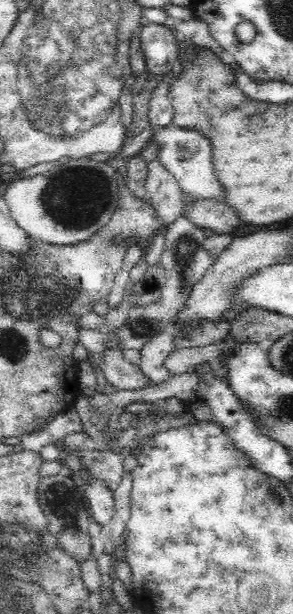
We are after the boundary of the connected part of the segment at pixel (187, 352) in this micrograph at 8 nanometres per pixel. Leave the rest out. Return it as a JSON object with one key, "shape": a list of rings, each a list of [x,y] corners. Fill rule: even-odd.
{"shape":[[[227,339],[226,341],[218,341],[213,345],[177,349],[168,354],[163,365],[167,367],[171,375],[191,373],[199,364],[211,362],[220,357],[223,348],[231,348],[236,343],[237,341],[233,339]]]}

